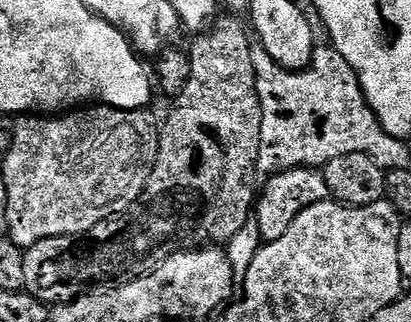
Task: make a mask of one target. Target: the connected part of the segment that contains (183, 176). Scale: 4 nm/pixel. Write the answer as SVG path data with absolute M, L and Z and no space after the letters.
M221 16L214 21L208 30L204 31L193 42L193 50L188 51L189 63L191 64L191 80L187 80L187 88L172 99L173 111L162 121L159 126L159 137L157 139L157 159L153 165L151 176L147 180L147 188L139 196L131 208L127 208L124 214L116 218L108 218L95 228L91 228L86 234L72 234L71 236L55 236L47 240L39 240L39 244L28 247L25 250L25 259L23 260L23 280L25 281L25 290L46 304L68 304L74 298L80 298L83 294L96 292L102 288L111 286L122 286L128 282L133 282L136 278L144 278L152 270L157 269L165 263L171 256L182 254L185 250L203 250L206 248L217 248L222 244L227 244L251 220L251 215L255 210L255 199L259 194L259 171L257 161L259 160L259 144L261 143L261 129L263 128L263 112L261 111L261 101L257 91L257 81L255 80L255 68L251 64L251 34L241 23L242 19L237 16Z

